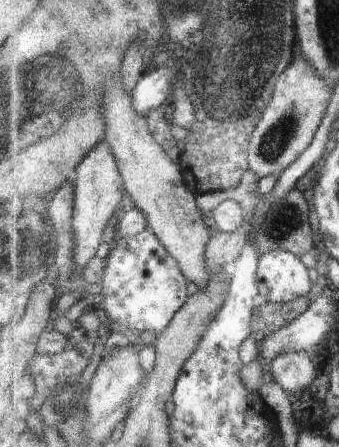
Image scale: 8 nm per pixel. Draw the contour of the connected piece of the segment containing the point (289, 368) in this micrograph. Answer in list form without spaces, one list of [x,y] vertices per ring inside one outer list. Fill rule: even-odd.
[[[286,351],[271,361],[270,370],[287,393],[301,393],[305,387],[313,385],[317,379],[315,363],[309,353],[304,351]]]

